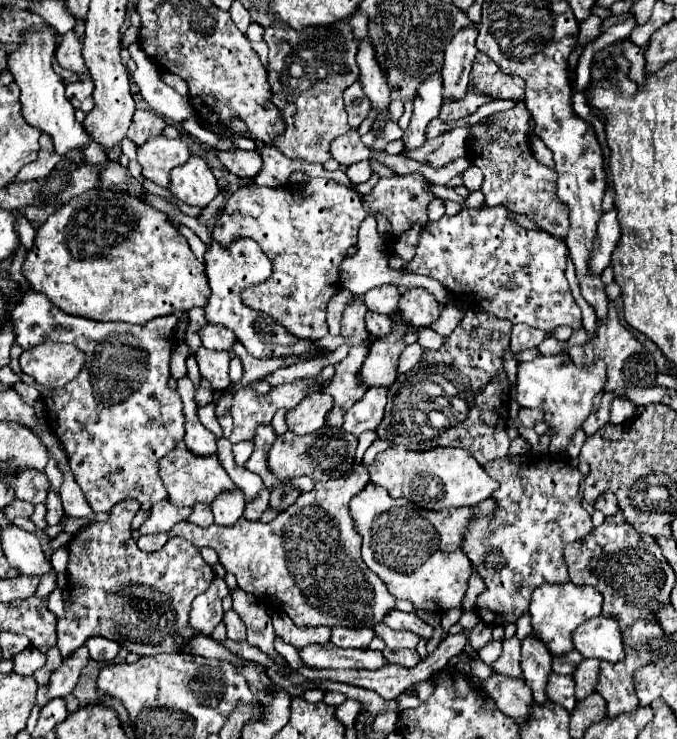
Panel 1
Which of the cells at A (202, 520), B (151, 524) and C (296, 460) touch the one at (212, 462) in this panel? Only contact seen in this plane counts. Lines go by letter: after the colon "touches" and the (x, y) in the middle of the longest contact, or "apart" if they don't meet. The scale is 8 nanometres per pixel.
A: touches (200, 502)
B: touches (177, 505)
C: apart

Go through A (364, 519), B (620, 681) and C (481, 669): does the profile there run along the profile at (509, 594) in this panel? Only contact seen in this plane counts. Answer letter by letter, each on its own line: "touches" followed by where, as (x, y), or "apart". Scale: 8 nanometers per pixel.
A: touches (465, 531)
B: apart
C: apart

